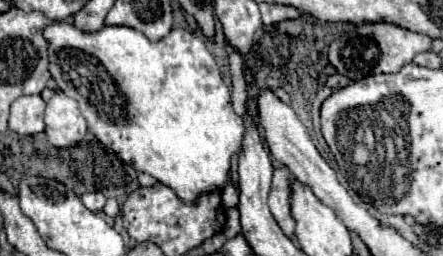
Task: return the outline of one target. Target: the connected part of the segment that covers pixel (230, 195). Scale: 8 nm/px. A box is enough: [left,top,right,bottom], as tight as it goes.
[222,180,238,208]

